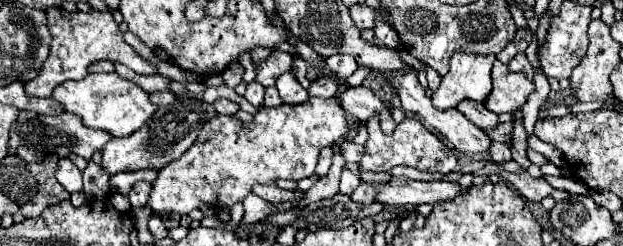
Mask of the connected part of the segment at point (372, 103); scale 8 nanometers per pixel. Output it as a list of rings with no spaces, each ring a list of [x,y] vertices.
[[[363,86],[347,88],[341,94],[341,104],[349,114],[359,118],[361,122],[367,122],[371,114],[379,114],[381,128],[385,134],[389,134],[397,126],[397,122],[391,118],[391,112],[383,106],[383,102],[369,88],[363,88]]]

